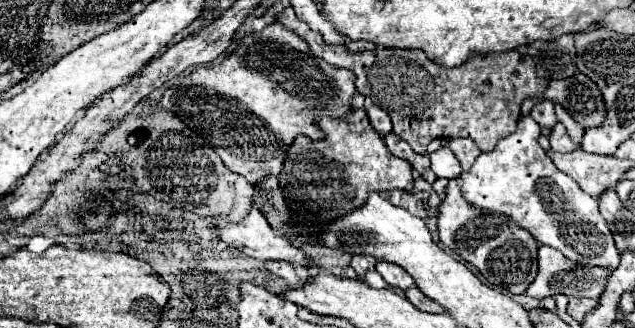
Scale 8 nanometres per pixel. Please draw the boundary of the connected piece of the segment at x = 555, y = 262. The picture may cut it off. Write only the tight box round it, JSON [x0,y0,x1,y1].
[525,246,605,298]

